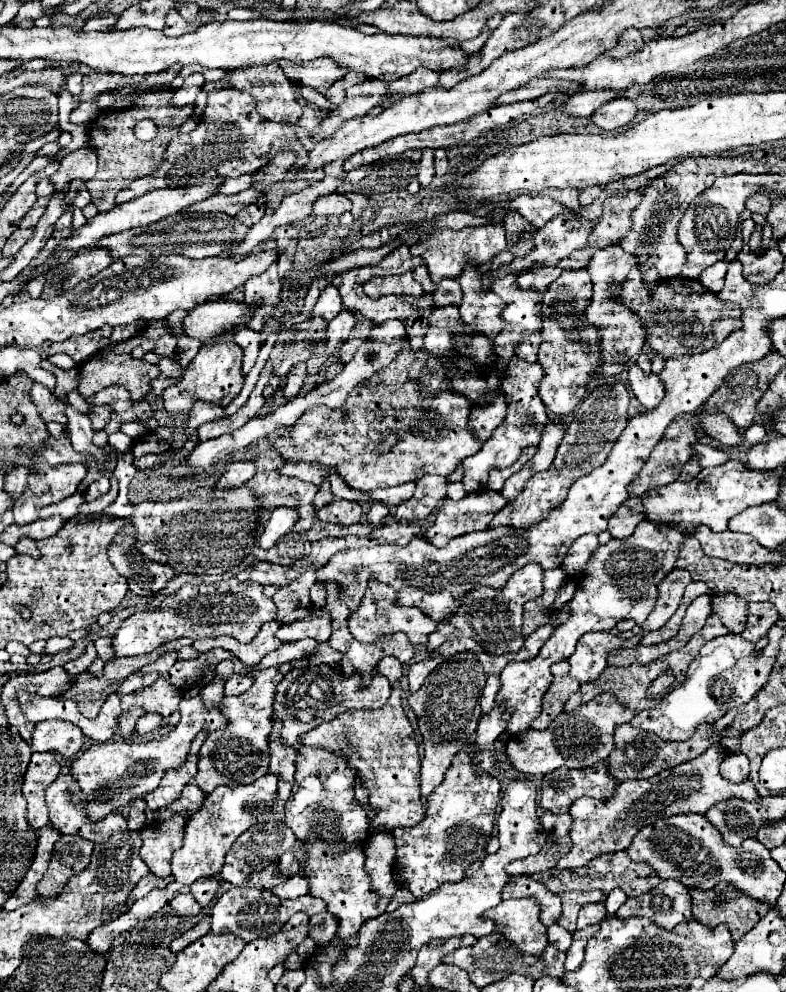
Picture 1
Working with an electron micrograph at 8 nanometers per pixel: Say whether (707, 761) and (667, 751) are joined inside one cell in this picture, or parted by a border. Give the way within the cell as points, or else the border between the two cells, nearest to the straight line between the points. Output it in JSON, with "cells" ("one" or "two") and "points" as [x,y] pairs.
{"cells":"two","points":[[662,770],[679,766],[684,762],[688,762],[688,760],[692,760],[692,758],[696,758],[697,755],[705,752],[715,743]]}

